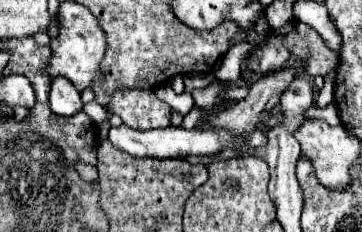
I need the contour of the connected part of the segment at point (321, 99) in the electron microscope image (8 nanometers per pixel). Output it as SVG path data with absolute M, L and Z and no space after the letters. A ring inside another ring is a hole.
M336 72L324 76L324 86L322 86L320 94L318 94L318 106L326 106L326 104L330 104L334 100L334 80L336 80L334 76L336 76Z

